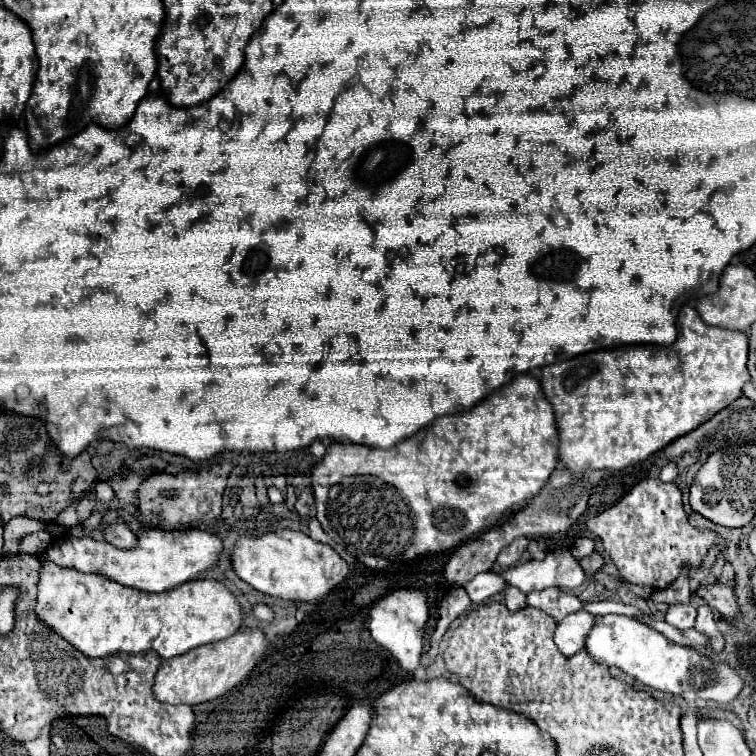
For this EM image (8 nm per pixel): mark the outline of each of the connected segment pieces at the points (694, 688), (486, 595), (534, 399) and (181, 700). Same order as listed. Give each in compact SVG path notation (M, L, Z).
M621 614L595 616L595 624L585 640L585 650L599 664L615 666L645 686L669 694L679 694L687 702L693 702L695 698L709 698L727 704L739 694L743 684L737 672L727 664L713 662L693 648L669 642L663 634L649 628L647 624Z
M495 570L489 572L481 572L479 576L475 576L471 582L465 584L465 590L469 594L469 598L475 604L483 604L485 600L489 600L491 596L503 592L507 588L507 580L503 580L501 574L497 574Z
M519 374L515 376L509 384L503 388L495 390L491 396L481 400L471 412L455 414L455 416L441 416L435 422L431 422L427 428L419 430L415 436L399 442L395 448L381 450L381 448L367 448L367 446L357 446L357 444L331 444L327 448L325 458L315 466L313 470L313 492L315 492L315 508L317 508L317 520L321 522L323 530L349 554L353 554L359 562L363 562L371 570L385 570L393 566L395 562L407 562L417 558L419 554L435 554L443 550L453 550L461 544L465 544L471 536L483 532L485 528L491 528L501 514L505 512L515 512L521 510L527 500L535 498L541 488L547 484L547 476L555 470L559 462L559 430L555 424L555 410L551 408L551 402L545 400L541 382L531 376L531 374Z
M241 626L233 636L217 642L217 644L205 644L199 648L189 650L183 656L177 656L175 660L165 660L155 676L155 698L159 702L167 704L201 704L215 700L235 688L249 672L263 660L267 654L267 638L261 628L247 628Z

